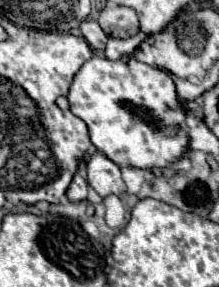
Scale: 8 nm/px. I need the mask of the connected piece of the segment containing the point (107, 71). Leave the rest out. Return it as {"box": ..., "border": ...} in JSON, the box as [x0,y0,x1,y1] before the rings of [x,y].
{"box":[68,56,194,170],"border":[[[92,56],[74,76],[68,102],[70,112],[86,122],[94,148],[120,168],[162,170],[182,160],[190,150],[186,118],[194,116],[194,112],[184,108],[166,70],[152,68],[134,56],[126,60]]]}

